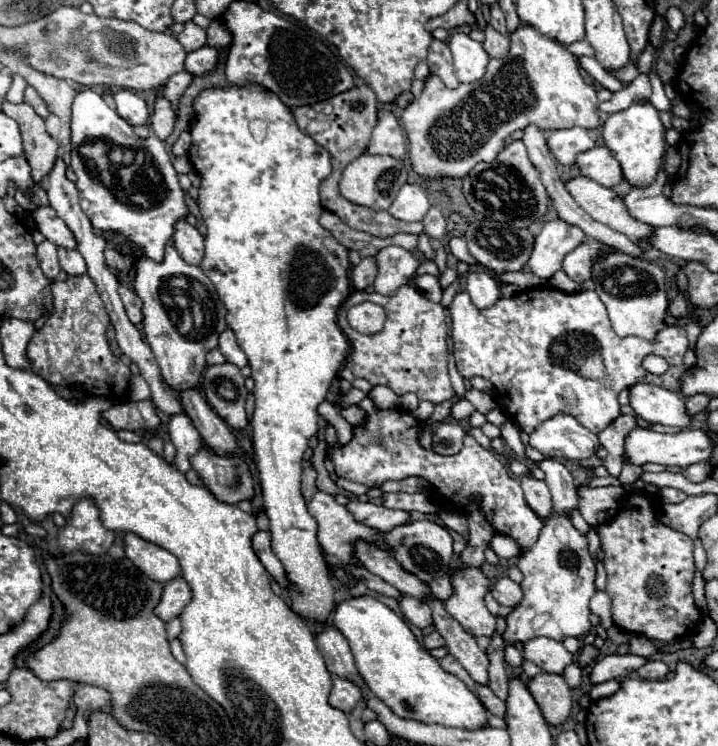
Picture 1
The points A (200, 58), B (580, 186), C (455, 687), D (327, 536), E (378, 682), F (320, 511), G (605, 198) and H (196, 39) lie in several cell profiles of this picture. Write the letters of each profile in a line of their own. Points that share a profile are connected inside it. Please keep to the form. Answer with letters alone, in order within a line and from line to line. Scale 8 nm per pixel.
A
B G
C E
D F
H

